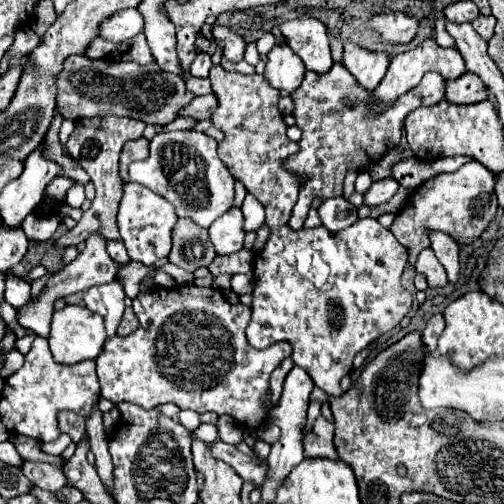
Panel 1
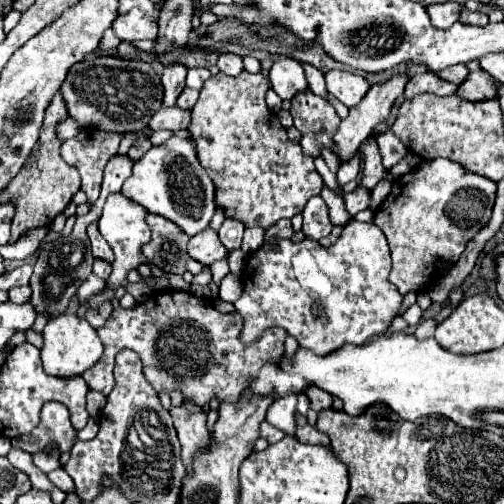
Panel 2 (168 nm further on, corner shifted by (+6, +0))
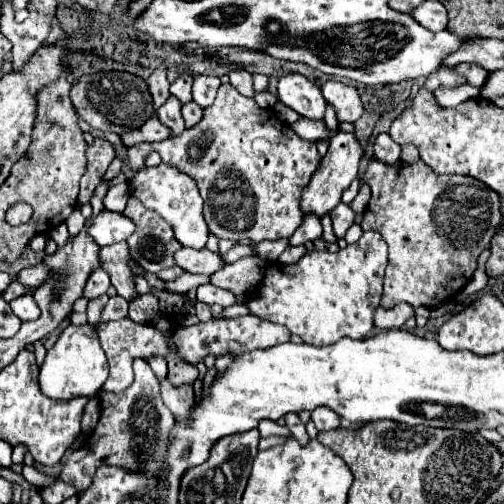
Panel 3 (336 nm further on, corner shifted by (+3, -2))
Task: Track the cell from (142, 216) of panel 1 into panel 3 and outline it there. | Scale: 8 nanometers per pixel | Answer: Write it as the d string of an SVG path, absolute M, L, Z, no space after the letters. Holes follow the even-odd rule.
M103 209L89 229L89 235L95 239L99 246L113 245L119 241L127 241L129 235L133 235L135 223L125 217L123 213L115 213L109 209Z

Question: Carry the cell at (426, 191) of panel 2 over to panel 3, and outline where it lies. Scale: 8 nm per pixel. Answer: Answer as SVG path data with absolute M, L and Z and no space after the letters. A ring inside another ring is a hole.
M371 159L369 169L361 177L371 185L371 201L365 211L365 219L361 221L363 231L379 231L389 245L389 265L385 269L385 289L381 307L395 307L405 301L413 307L437 307L445 299L459 293L473 277L477 267L477 257L483 249L489 247L491 237L495 235L495 227L501 223L499 213L499 195L485 187L485 183L467 177L467 175L439 175L425 163L397 163L387 167L377 159Z

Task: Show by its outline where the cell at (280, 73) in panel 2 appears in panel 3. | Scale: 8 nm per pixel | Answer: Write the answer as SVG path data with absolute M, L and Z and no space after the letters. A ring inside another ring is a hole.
M287 73L279 77L277 95L279 101L295 109L299 115L307 119L323 119L327 103L321 95L321 89L301 73Z

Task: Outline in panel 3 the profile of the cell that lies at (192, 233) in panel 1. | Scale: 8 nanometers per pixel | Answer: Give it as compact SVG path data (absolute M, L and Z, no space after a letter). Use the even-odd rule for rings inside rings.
M129 197L123 213L137 225L135 233L127 241L133 259L153 273L173 267L173 255L181 249L181 243L177 243L169 223L165 223L157 213L145 209L135 197Z

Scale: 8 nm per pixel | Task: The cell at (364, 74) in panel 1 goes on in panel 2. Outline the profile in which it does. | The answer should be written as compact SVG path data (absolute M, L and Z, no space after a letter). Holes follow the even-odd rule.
M328 71L324 79L326 79L328 93L334 95L348 109L358 105L366 95L366 91L370 89L370 83L364 77L348 71Z

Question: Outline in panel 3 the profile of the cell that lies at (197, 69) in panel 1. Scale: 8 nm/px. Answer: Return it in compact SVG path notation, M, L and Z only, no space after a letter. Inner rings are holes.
M193 75L193 101L203 109L209 107L215 99L221 81L215 75Z

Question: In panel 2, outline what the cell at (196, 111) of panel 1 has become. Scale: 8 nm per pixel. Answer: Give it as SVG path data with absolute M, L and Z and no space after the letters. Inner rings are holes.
M176 107L158 109L148 123L152 131L160 131L160 129L178 131L178 129L186 129L188 125L190 125L190 113L186 113L184 109L176 109Z

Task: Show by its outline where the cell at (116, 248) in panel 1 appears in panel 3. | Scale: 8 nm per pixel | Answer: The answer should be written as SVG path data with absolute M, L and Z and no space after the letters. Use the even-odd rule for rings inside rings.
M97 269L91 273L87 285L85 285L85 293L83 297L87 299L95 299L95 297L101 297L107 293L107 289L111 286L109 275L105 275L103 269Z

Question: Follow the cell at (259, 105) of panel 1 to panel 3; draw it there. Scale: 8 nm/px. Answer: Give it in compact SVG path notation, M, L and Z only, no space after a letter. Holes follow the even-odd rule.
M221 83L215 103L203 109L203 119L191 129L159 143L137 143L137 147L129 147L127 165L133 171L141 171L145 167L145 159L153 151L161 155L163 163L185 171L197 181L205 201L203 215L213 235L233 241L253 239L255 243L265 239L281 239L295 233L303 221L301 207L297 207L297 203L301 203L301 191L321 163L313 141L299 139L297 133L285 121L279 121L271 109L261 109L255 99L241 95L231 83Z

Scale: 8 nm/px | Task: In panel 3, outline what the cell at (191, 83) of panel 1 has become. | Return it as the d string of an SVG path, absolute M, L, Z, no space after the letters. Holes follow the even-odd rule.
M189 101L183 105L183 119L185 119L185 127L193 127L195 123L201 121L201 115L203 115L203 109L195 103L195 101Z

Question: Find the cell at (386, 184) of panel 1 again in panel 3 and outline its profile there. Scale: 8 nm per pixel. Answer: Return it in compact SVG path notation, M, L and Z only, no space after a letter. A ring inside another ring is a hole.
M343 201L331 211L331 217L333 217L333 231L335 231L337 237L343 237L345 231L347 231L347 229L353 225L353 221L355 221L355 213L353 213L351 205L347 205L347 203L343 203Z

